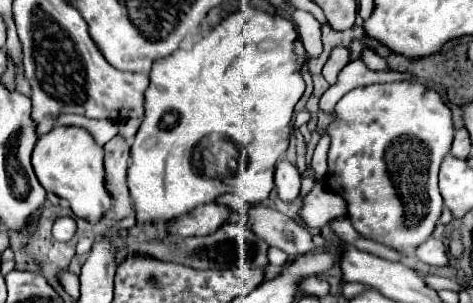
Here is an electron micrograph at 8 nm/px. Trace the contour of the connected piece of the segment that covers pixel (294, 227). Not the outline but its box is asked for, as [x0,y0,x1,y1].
[217,195,315,257]

